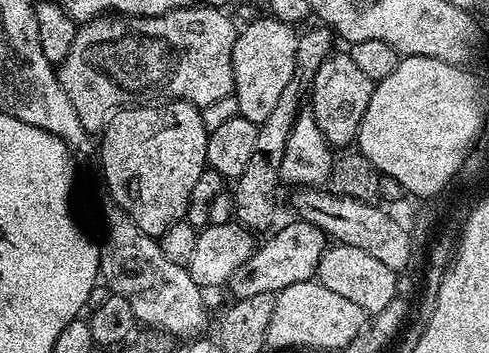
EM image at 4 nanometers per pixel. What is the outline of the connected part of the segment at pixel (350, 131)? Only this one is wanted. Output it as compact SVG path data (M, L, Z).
M332 53L320 65L308 95L308 103L314 106L312 114L316 125L320 125L320 133L324 133L331 148L346 149L357 140L375 86L362 70L356 69L356 61L352 61L349 54Z

